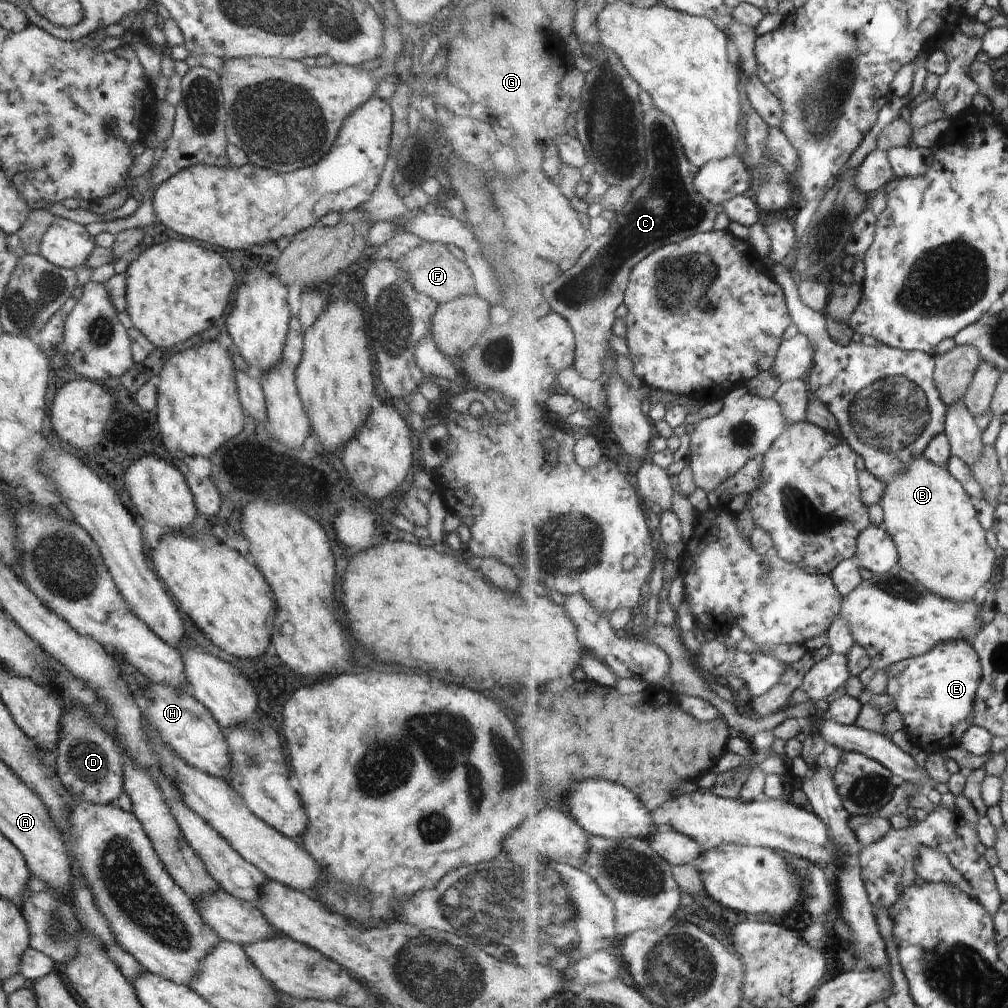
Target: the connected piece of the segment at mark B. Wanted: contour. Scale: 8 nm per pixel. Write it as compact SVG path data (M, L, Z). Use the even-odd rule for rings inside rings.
M925 455L916 458L896 481L887 484L881 507L884 510L884 526L899 547L900 565L927 587L933 594L953 602L974 601L980 590L993 586L1000 570L1001 557L988 542L986 528L978 518L978 510L962 482L947 467L932 463Z

